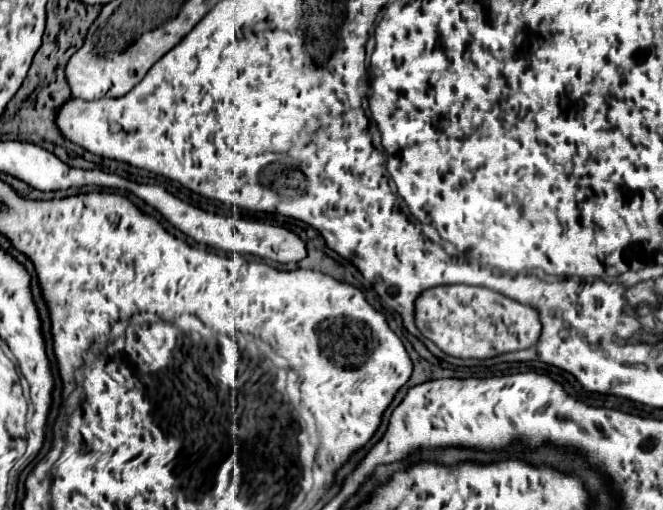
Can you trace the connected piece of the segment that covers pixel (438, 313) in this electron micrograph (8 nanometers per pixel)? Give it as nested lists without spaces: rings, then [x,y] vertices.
[[[442,285],[438,289],[428,289],[418,297],[416,325],[424,337],[434,341],[444,353],[460,359],[490,359],[510,351],[522,351],[538,343],[542,333],[542,323],[534,307],[526,307],[502,293],[484,289],[484,287],[466,287],[466,285]]]

